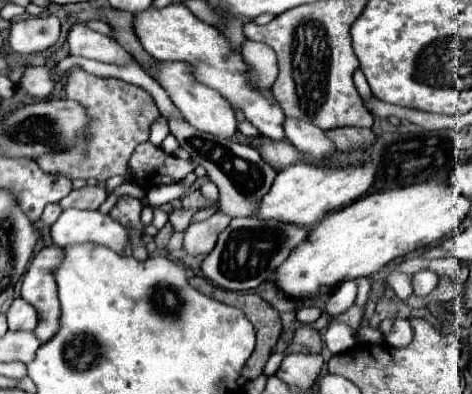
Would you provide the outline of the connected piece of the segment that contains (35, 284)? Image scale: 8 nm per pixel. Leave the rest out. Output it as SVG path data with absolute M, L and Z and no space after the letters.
M57 246L43 248L33 256L27 272L23 274L21 298L31 302L39 312L39 324L35 334L41 342L47 342L59 328L59 300L55 286L55 270L63 262L63 250Z

